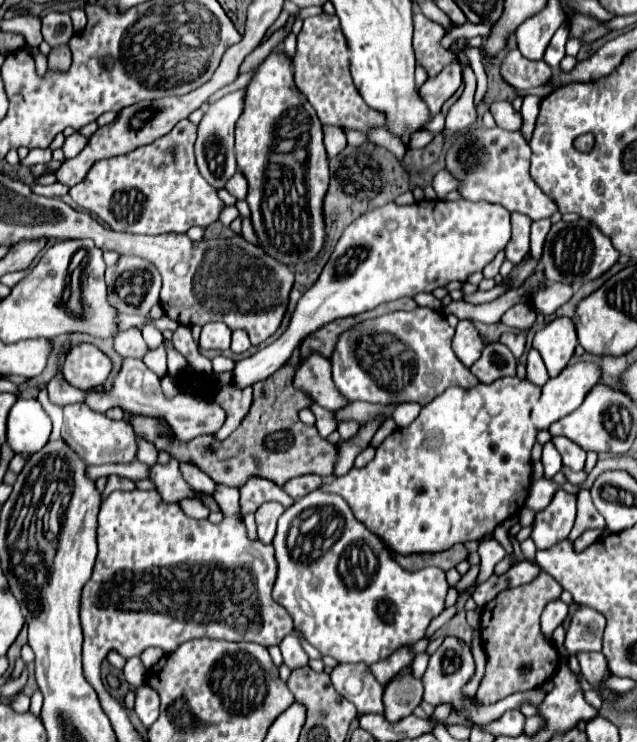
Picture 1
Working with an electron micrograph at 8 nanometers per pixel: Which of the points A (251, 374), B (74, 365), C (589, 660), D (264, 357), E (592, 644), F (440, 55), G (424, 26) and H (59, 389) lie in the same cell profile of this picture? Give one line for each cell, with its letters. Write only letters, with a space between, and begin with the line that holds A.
A D
B
C
E
F G
H

